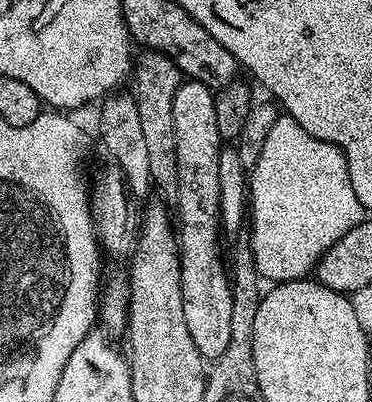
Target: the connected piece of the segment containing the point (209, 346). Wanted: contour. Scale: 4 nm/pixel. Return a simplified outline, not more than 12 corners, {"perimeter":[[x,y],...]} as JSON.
{"perimeter":[[175,92],[183,316],[212,360],[231,340],[217,234],[215,94]]}

